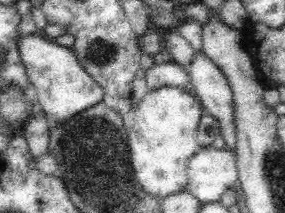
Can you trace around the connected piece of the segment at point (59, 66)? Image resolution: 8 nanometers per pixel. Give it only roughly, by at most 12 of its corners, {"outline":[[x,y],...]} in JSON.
{"outline":[[32,33],[18,52],[56,123],[106,100],[76,52]]}

